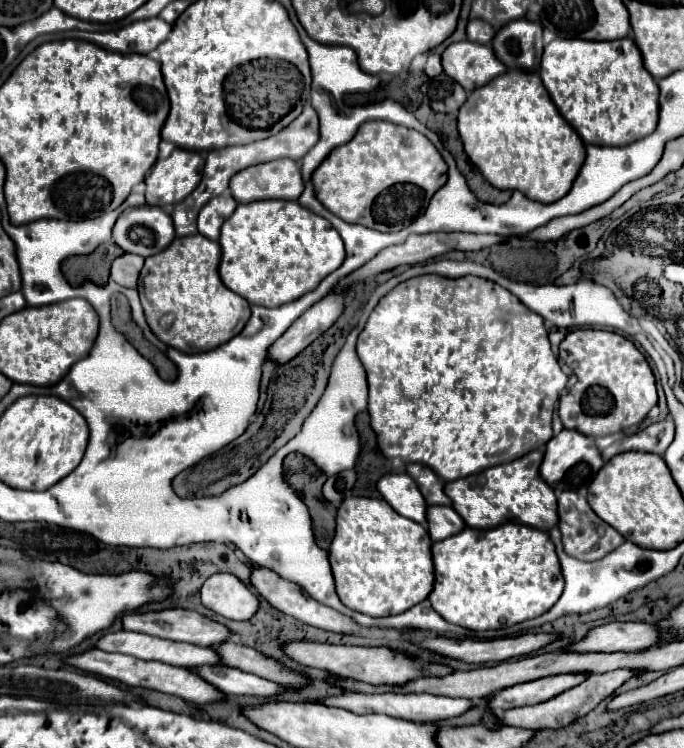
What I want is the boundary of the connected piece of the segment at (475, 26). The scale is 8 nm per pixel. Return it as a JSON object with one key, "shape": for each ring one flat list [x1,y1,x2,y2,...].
{"shape":[[471,19,471,21,467,23,467,39,469,39,469,41,487,45,487,43,491,43,493,37,495,37,495,29,493,29,489,23,485,23,485,21,481,21,481,19]]}

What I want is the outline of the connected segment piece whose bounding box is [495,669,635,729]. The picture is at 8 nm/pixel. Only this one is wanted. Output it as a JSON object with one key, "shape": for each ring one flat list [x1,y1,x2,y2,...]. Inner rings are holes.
{"shape":[[615,669,615,671,609,671,609,673,603,673,603,675,589,675,581,685,573,687,573,689,567,689,563,691,561,695,549,699,549,701,543,701,543,703,537,703,537,705,529,705,529,707,519,707,519,709,509,709,509,711,503,711,501,715,497,715,499,723,501,725,509,725,509,727,523,727,523,729,547,729,547,727,565,727,569,725,571,721,587,715,591,709,595,709,603,699,607,699,617,687,621,687,635,671,629,671,629,669]]}

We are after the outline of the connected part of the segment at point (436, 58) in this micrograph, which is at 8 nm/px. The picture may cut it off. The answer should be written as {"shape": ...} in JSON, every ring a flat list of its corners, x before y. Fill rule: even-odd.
{"shape":[[429,53,427,63,425,63,425,73,427,73,427,77,431,77,431,79,443,73,443,67,441,67,441,55]]}

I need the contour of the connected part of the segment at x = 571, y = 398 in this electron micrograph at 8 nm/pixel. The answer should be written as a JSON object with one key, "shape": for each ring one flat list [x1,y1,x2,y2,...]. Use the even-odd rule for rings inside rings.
{"shape":[[577,329,567,333,567,337,559,345,559,357,573,369,577,375,577,383,571,391,561,397,559,403,559,417,567,429,575,429,583,435,601,437,619,433,631,425,639,425,651,407,657,405,657,389,653,371,645,359,645,355,623,335,611,331,597,331,597,329]]}

